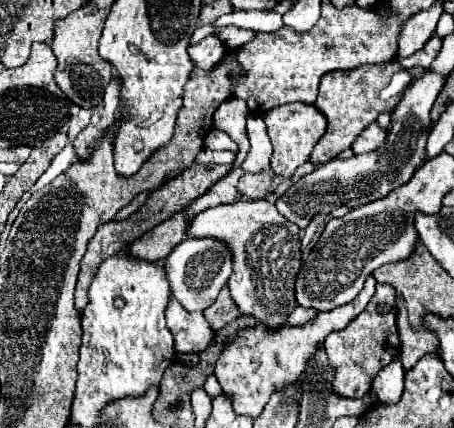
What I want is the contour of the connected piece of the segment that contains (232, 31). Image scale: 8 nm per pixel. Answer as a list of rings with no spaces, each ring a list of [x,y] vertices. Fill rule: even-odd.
[[[226,28],[226,30],[218,30],[218,38],[230,48],[240,48],[246,42],[252,42],[256,38],[256,32],[244,28]]]

